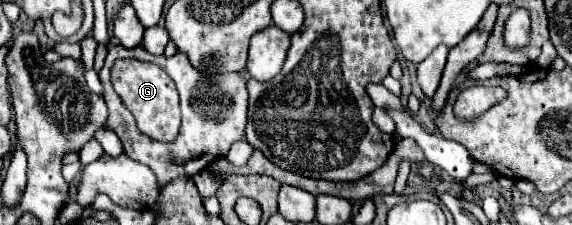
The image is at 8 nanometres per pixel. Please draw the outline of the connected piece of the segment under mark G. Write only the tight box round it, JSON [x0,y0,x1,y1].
[111,59,181,143]

